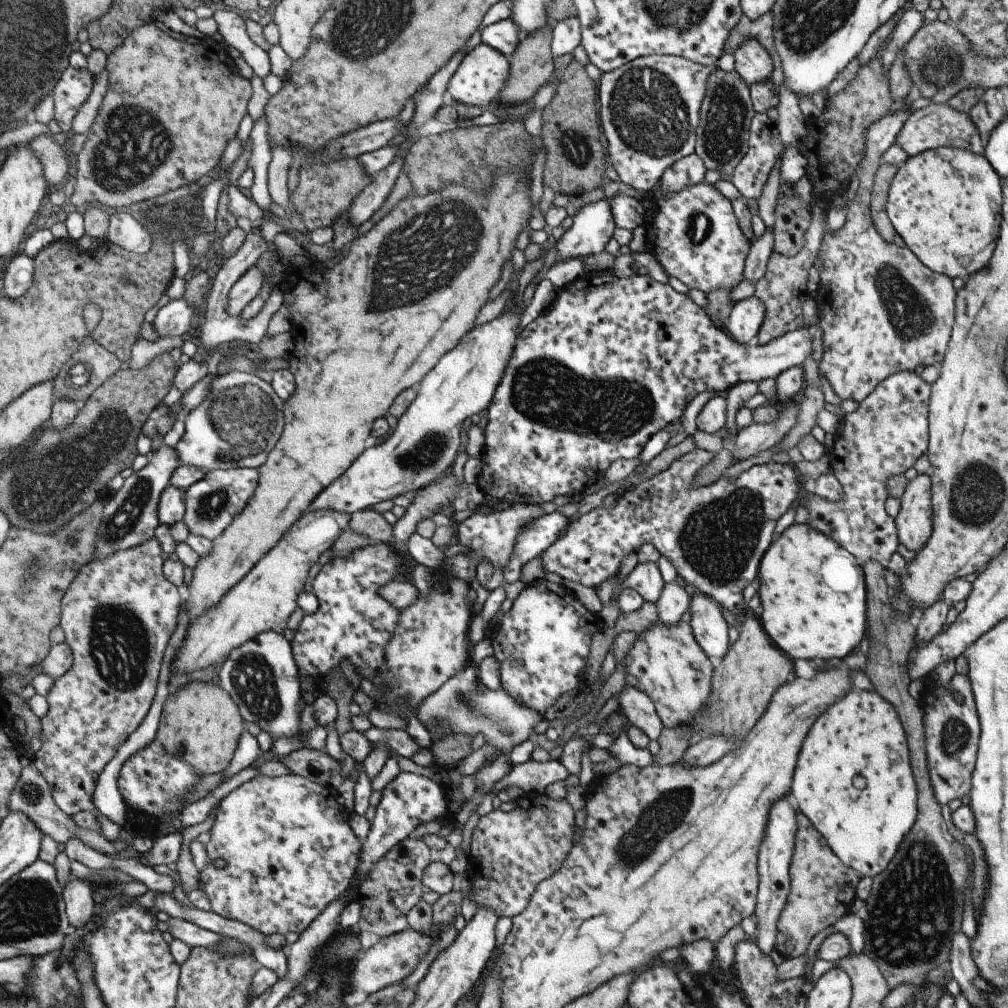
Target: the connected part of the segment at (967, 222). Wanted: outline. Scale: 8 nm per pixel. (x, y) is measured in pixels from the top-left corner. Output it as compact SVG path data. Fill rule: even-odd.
M937 147L907 157L888 186L885 210L905 246L929 270L965 280L983 268L999 232L1002 183L982 154Z

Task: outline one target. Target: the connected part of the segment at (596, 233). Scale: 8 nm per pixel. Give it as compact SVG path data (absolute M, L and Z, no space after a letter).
M607 182L601 186L603 190L603 198L597 200L597 202L591 202L588 205L580 208L578 212L572 217L572 223L565 232L561 235L559 240L555 242L555 260L553 264L561 262L561 260L569 260L569 258L581 258L582 256L591 256L603 251L603 246L607 243L609 238L612 237L613 230L615 230L615 224L613 224L613 218L611 218L611 212L609 212L609 198L611 196L617 196L617 194L623 194L626 196L631 196L635 198L641 206L643 206L644 211L649 209L654 209L651 198L646 192L637 192L633 190L631 186L623 184L620 182Z

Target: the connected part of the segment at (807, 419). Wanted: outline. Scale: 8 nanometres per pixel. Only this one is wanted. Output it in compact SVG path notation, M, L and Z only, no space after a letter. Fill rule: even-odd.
M803 386L803 397L798 404L797 418L795 424L791 426L791 430L771 448L769 452L773 453L775 450L789 450L796 446L797 442L807 436L811 432L811 428L815 426L817 414L823 410L823 396L821 390L817 386Z

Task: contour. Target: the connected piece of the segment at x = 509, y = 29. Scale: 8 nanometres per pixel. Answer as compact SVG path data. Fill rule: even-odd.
M503 21L479 27L479 38L483 44L498 50L502 55L513 54L519 44L522 33L514 23Z

